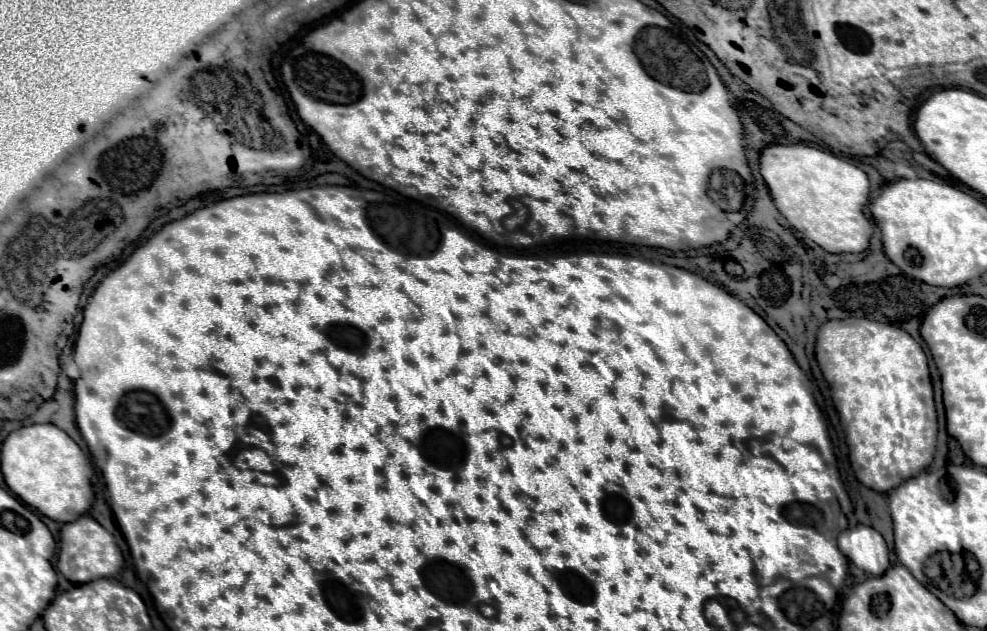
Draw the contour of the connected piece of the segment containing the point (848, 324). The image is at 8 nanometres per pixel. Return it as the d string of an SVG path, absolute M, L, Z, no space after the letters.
M865 317L827 321L817 333L815 357L831 385L831 399L847 433L851 467L865 487L887 493L931 465L938 433L933 387L927 357L907 331Z

